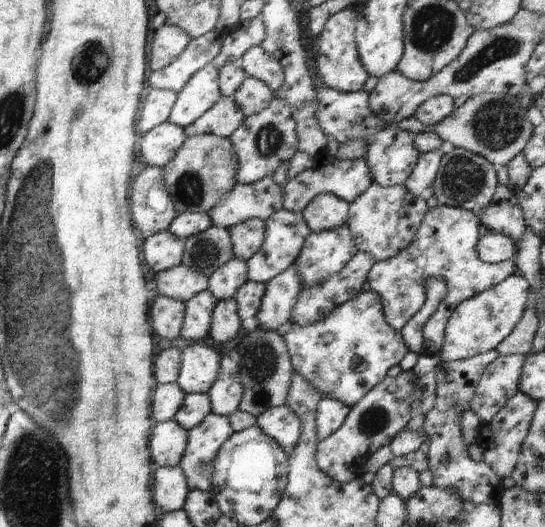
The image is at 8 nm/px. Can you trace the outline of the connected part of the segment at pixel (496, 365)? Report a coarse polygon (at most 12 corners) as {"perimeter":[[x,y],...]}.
{"perimeter":[[499,355],[469,407],[489,423],[519,391],[525,357]]}

